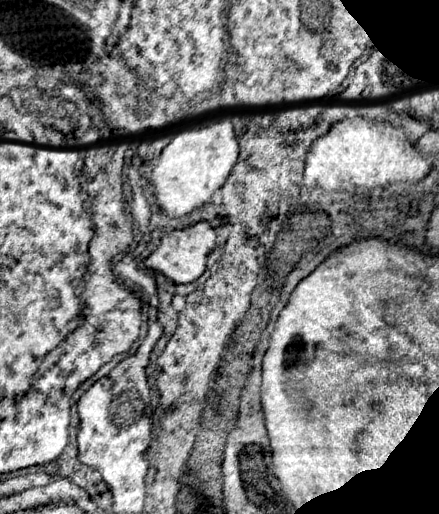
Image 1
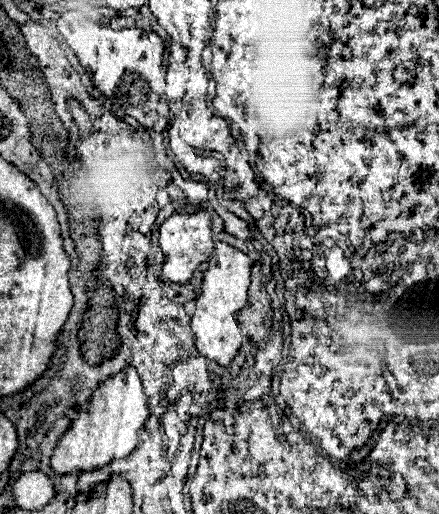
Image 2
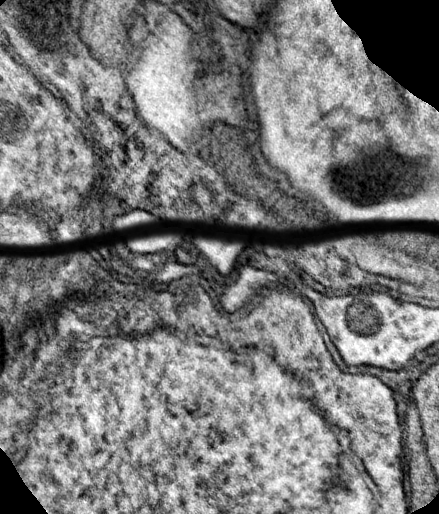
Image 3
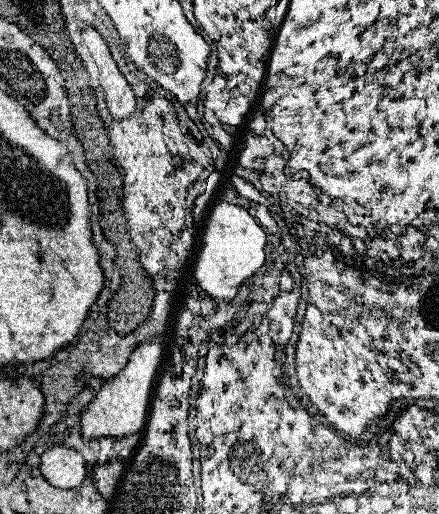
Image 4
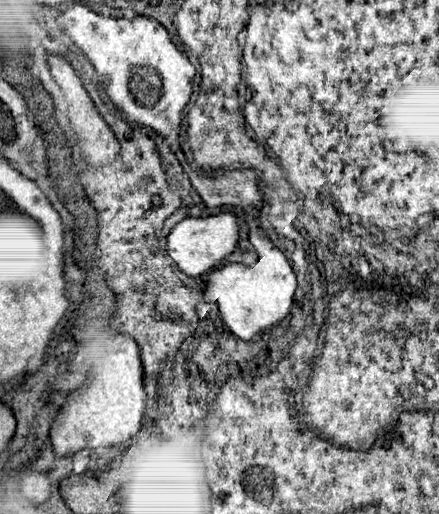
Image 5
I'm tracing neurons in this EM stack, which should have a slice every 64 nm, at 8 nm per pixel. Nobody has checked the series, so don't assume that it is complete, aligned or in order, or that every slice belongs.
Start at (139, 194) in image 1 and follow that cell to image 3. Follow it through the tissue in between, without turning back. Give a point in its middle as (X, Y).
(168, 272)

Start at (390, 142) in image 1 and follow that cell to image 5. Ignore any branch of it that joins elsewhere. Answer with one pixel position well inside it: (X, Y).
(108, 407)

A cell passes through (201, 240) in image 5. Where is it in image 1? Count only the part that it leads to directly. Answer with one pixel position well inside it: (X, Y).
(181, 257)

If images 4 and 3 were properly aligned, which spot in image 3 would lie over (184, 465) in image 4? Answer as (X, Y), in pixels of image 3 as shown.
(50, 67)

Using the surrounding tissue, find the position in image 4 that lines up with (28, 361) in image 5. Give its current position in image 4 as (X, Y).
(59, 334)

